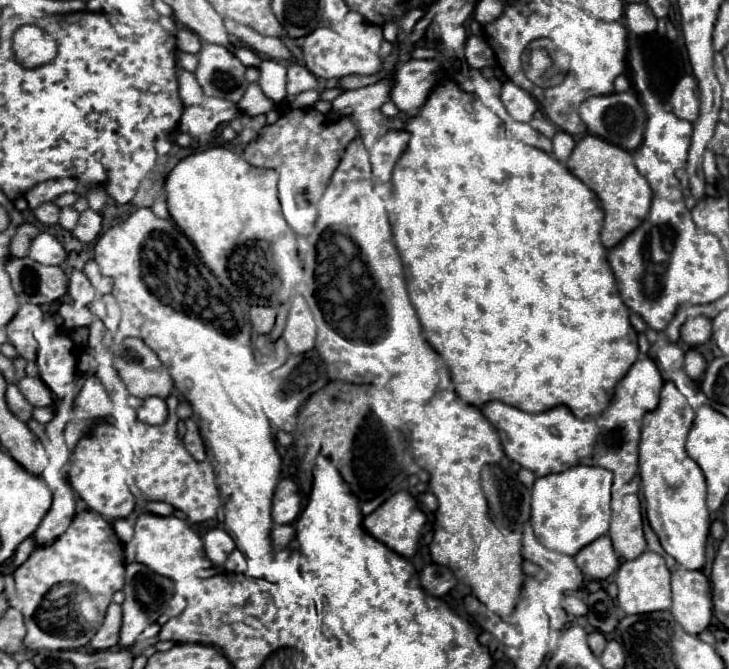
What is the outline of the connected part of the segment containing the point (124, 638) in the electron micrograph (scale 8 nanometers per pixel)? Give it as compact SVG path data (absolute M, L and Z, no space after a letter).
M130 563L126 567L126 585L124 585L124 619L120 629L120 647L128 649L138 641L138 635L164 611L164 583L142 563Z

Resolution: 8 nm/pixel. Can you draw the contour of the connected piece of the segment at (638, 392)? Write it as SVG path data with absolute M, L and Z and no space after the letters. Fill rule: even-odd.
M638 359L618 381L610 405L596 419L578 419L566 405L556 405L542 413L526 413L502 401L488 401L480 407L482 415L496 427L504 453L536 477L562 473L574 465L598 465L630 481L638 473L640 425L646 411L654 409L660 399L662 375L650 359Z

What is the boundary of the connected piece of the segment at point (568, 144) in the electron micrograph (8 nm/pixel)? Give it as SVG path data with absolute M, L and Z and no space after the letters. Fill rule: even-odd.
M556 131L556 135L552 137L552 145L554 145L554 157L564 163L570 157L576 143L574 143L572 135L568 135L566 131Z

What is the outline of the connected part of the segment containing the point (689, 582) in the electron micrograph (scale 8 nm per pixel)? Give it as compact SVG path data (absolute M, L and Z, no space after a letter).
M678 567L672 573L672 615L692 635L712 623L710 581L702 571Z

